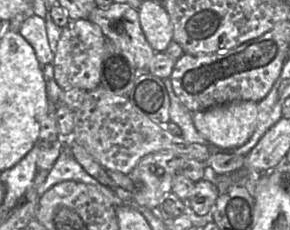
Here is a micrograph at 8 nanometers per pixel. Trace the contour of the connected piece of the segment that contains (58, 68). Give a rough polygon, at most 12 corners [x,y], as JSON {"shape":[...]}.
{"shape":[[89,19],[62,28],[52,62],[62,90],[100,86],[106,37]]}

